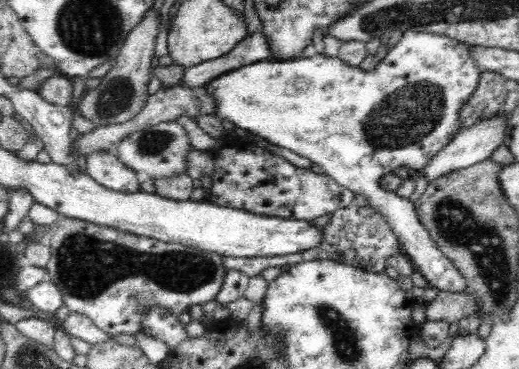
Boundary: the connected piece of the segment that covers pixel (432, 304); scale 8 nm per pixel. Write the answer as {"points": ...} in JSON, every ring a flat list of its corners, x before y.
{"points":[[438,291,433,300,425,303,425,318,429,321,457,322,477,311,478,298,473,294,453,294]]}

